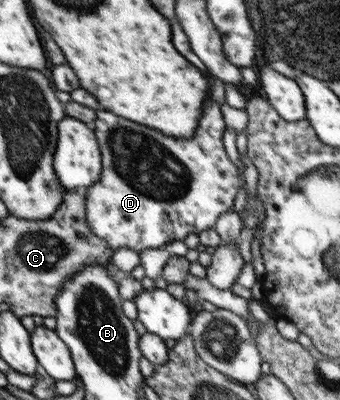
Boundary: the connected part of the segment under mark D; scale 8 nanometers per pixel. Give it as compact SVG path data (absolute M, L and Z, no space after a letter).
M209 96L203 105L203 116L190 139L162 135L160 131L116 117L104 109L97 110L94 133L101 149L102 169L100 179L84 190L85 216L94 235L103 239L109 249L117 251L129 247L136 253L145 249L160 249L172 241L182 241L188 235L199 234L215 227L222 213L233 209L236 193L244 180L236 165L228 158L222 135L226 127L221 105Z

